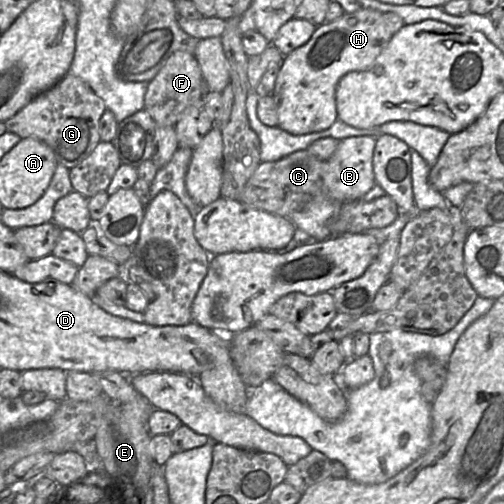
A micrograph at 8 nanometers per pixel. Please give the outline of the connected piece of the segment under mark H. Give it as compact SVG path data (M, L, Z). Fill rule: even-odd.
M374 9L344 13L335 21L317 26L307 43L284 56L272 92L277 106L277 127L293 135L331 127L338 120L335 94L339 80L348 72L371 69L393 35L387 30L383 13Z

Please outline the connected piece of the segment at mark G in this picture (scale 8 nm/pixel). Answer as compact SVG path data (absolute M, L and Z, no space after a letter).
M68 72L58 84L35 96L5 124L8 132L22 139L33 137L47 144L54 152L57 163L71 169L101 142L100 119L105 110L102 98L84 80Z

